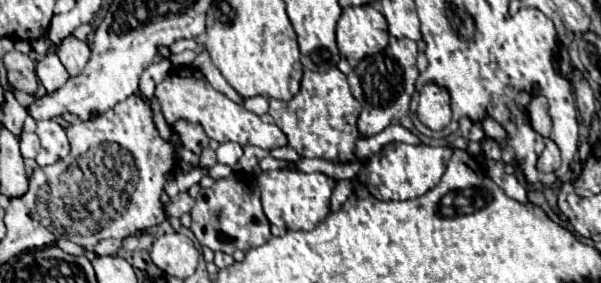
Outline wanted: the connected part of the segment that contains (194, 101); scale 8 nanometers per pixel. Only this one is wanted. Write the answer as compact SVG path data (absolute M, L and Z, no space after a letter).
M171 75L157 85L155 95L161 103L161 109L163 109L163 115L165 115L167 123L173 123L175 119L189 119L189 121L195 121L195 123L199 121L205 127L207 137L215 139L219 143L237 141L243 147L245 145L257 145L257 147L269 149L269 151L287 145L285 133L277 125L263 123L255 113L247 111L243 105L233 103L223 93L215 91L205 77L199 77L199 75Z

